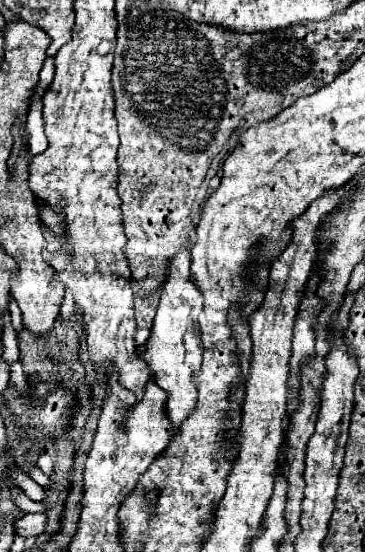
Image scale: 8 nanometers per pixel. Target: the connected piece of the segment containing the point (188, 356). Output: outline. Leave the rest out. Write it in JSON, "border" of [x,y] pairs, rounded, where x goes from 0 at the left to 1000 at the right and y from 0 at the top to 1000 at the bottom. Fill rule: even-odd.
{"border":[[[501,447],[485,466],[468,473],[458,505],[441,513],[441,545],[430,556],[430,571],[419,582],[414,611],[403,618],[397,636],[386,647],[403,654],[414,665],[436,701],[447,701],[463,712],[458,723],[458,755],[479,777],[512,759],[518,745],[529,745],[529,730],[540,723],[540,705],[534,705],[534,676],[545,672],[551,658],[551,603],[545,603],[545,585],[540,574],[556,556],[551,527],[523,513],[523,458],[518,447]]]}

